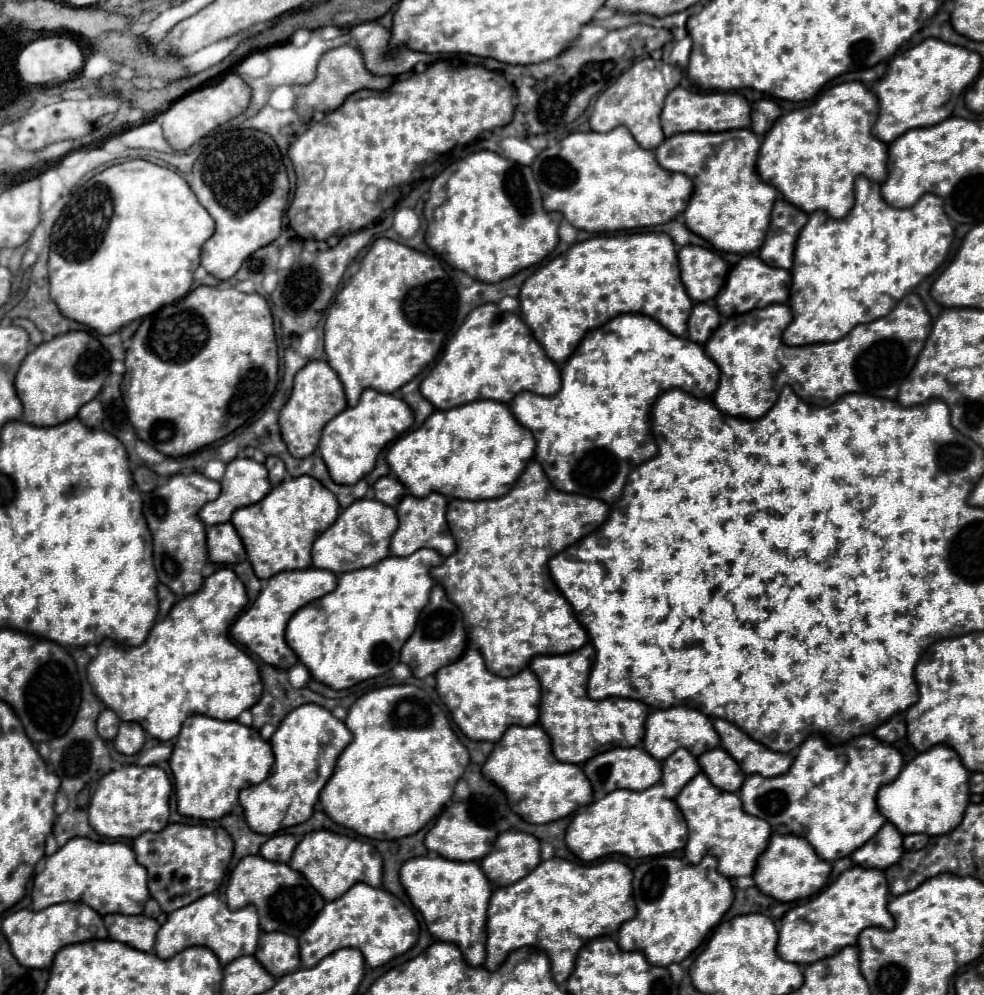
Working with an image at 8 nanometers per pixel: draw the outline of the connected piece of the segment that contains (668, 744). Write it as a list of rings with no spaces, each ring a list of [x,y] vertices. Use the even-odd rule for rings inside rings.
[[[677,706],[677,708],[667,708],[667,710],[653,710],[645,724],[643,746],[657,760],[665,760],[677,748],[687,748],[693,756],[701,756],[703,752],[709,752],[709,750],[717,748],[719,744],[721,742],[719,742],[717,730],[713,728],[713,720],[693,708]]]

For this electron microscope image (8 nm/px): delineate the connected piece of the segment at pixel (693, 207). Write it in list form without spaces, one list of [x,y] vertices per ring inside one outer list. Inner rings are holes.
[[[749,128],[743,130],[727,130],[727,132],[683,132],[667,138],[661,146],[655,148],[657,162],[669,172],[681,172],[689,176],[695,184],[695,192],[685,208],[685,224],[691,232],[699,234],[707,242],[711,242],[721,252],[735,252],[735,254],[753,254],[761,248],[769,218],[773,210],[773,202],[777,200],[777,188],[763,182],[757,174],[757,154],[761,142],[757,134]]]

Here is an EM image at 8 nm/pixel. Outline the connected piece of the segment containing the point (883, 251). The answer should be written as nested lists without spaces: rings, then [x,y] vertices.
[[[859,176],[855,180],[855,206],[845,218],[835,220],[817,210],[809,214],[809,222],[799,234],[791,268],[793,290],[789,306],[793,310],[793,322],[785,330],[783,342],[787,346],[837,342],[857,324],[867,324],[887,316],[905,294],[943,264],[951,242],[953,226],[943,210],[941,196],[925,194],[911,208],[893,208],[881,198],[877,182]]]

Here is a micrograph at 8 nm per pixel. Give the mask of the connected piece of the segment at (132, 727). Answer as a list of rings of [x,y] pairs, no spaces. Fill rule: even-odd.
[[[121,722],[115,738],[115,750],[121,754],[137,754],[145,744],[145,730],[137,722]]]

